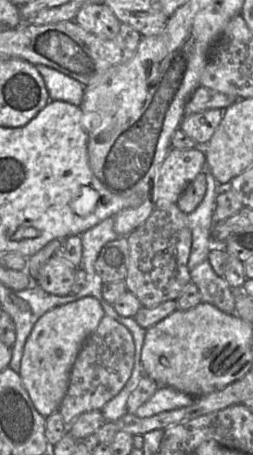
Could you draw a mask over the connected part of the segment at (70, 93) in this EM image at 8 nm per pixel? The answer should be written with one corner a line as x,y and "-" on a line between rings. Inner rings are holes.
42,64
35,67
43,77
50,101
63,101
81,107
85,87
80,82

